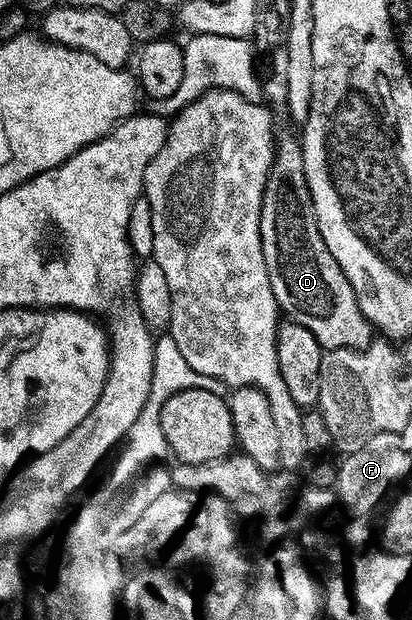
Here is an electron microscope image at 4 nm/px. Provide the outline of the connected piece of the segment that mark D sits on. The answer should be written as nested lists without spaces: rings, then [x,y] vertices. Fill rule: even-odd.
[[[297,137],[286,138],[283,142],[281,139],[277,147],[274,163],[266,181],[266,191],[262,197],[260,230],[264,264],[268,268],[268,280],[272,284],[272,292],[278,301],[279,311],[288,316],[289,321],[307,326],[312,336],[316,336],[316,340],[322,345],[323,351],[362,350],[369,346],[372,341],[370,322],[364,316],[364,312],[360,312],[356,292],[352,292],[352,284],[348,284],[348,276],[344,276],[344,268],[336,264],[336,256],[328,252],[328,244],[324,244],[324,236],[320,236],[320,228],[312,204],[312,192],[304,176],[302,143]]]

